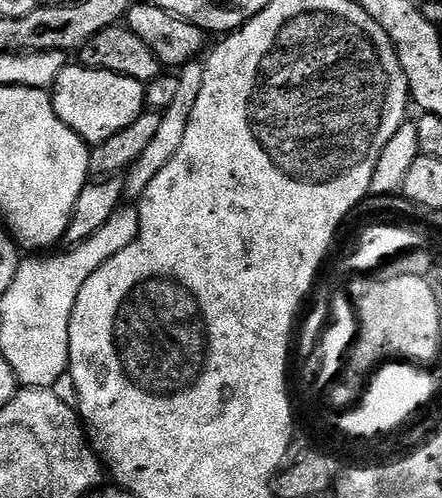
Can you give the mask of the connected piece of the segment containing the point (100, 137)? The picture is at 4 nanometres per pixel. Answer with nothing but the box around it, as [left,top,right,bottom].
[50,65,147,145]

